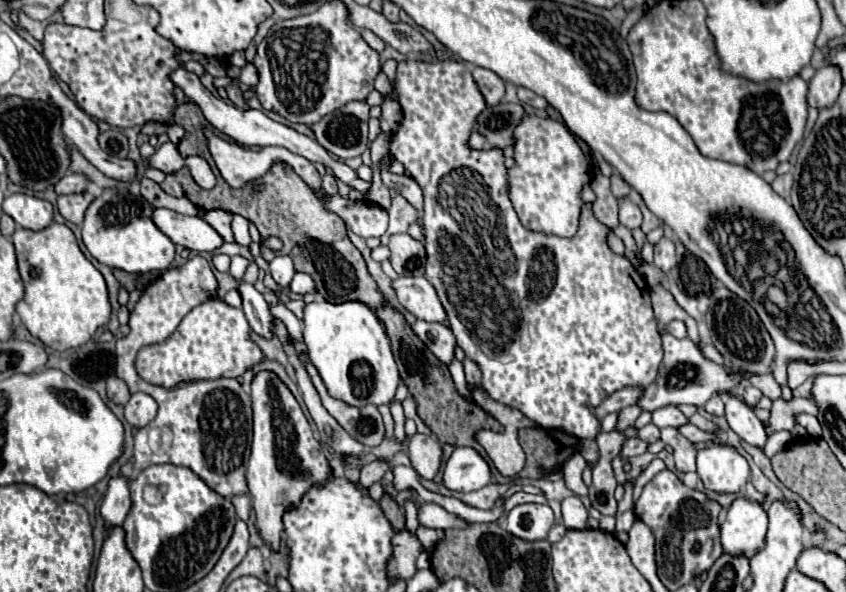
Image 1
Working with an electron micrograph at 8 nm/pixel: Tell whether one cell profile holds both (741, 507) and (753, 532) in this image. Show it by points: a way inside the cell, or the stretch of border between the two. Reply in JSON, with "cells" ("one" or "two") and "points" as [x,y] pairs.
{"cells":"one","points":[[741,521]]}

